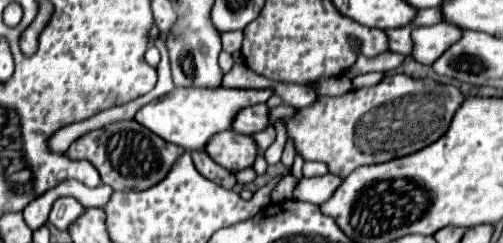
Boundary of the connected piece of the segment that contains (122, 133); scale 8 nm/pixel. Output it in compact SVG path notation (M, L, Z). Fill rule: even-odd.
M125 119L125 121L115 121L105 129L95 129L85 133L85 137L73 141L73 145L67 149L65 155L69 159L91 161L97 167L101 181L105 185L111 185L115 191L143 191L159 183L183 151L185 149L163 141L135 119Z

